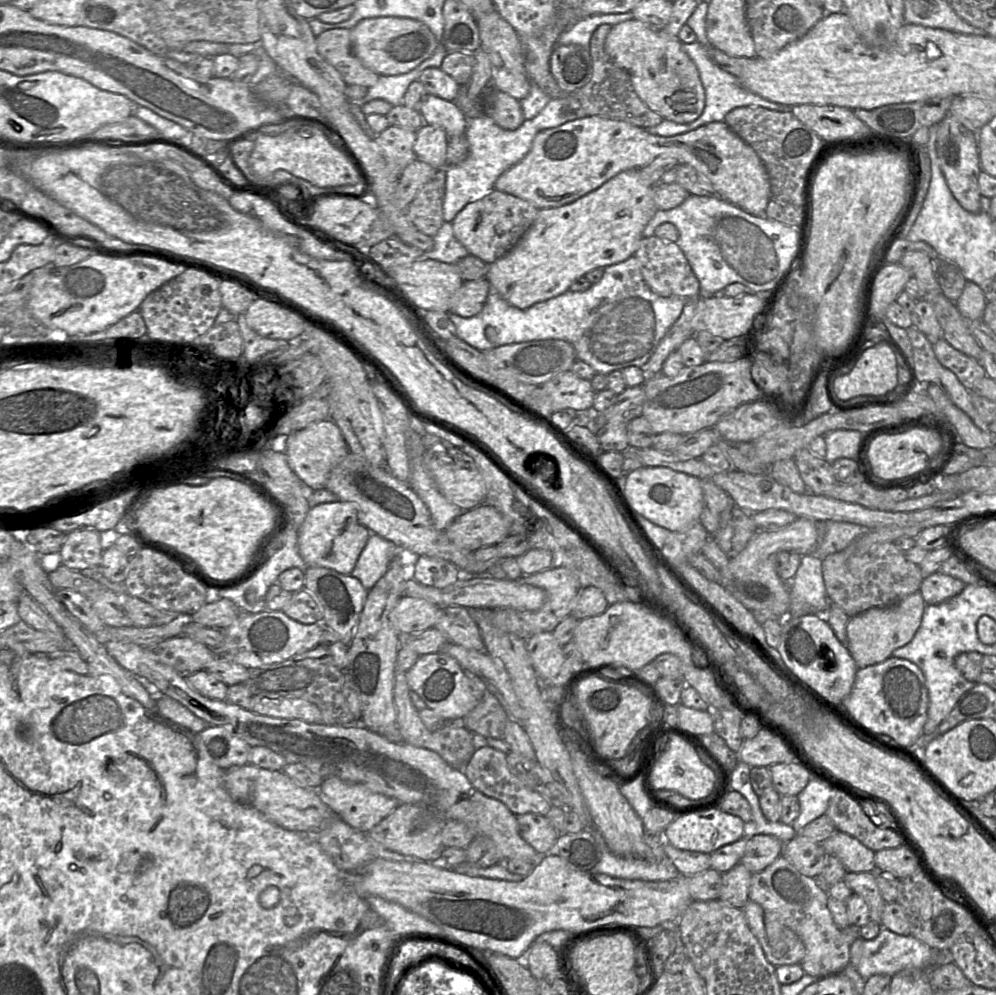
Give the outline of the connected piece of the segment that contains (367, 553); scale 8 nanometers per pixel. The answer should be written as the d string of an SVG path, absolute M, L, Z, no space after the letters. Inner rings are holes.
M371 533L351 576L357 578L369 591L385 575L394 559L407 556L408 554L393 542Z

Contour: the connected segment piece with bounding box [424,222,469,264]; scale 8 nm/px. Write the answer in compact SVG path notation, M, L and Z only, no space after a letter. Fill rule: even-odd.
M443 222L433 236L433 248L424 252L424 257L446 264L456 264L469 255L467 249L455 238L451 223Z

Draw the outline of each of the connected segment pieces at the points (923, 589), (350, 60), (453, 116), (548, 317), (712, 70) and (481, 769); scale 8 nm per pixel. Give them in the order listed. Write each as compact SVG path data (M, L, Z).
M938 571L922 580L919 591L926 605L936 605L960 594L966 586L960 579Z
M349 29L324 31L315 37L315 42L318 53L339 72L346 85L361 85L370 88L377 83L379 75L365 67L352 52Z
M426 94L419 103L419 113L425 124L441 127L447 136L466 133L467 118L454 101L446 101Z
M633 255L621 263L605 267L602 279L584 292L568 290L527 309L519 309L510 305L490 285L486 303L480 313L468 318L448 313L448 317L456 328L457 337L479 351L521 342L560 339L573 345L578 360L588 363L597 374L608 375L628 366L643 368L669 328L680 317L687 300L655 294L645 283L639 262Z
M694 42L690 44L682 43L682 49L694 62L699 72L701 83L705 91L705 107L702 114L693 122L687 124L678 124L670 120L663 120L656 126L646 128L646 130L657 136L670 137L678 134L686 133L688 131L697 129L703 125L706 125L710 122L720 122L724 121L725 116L732 109L739 107L762 107L768 110L776 112L790 112L792 113L793 106L781 106L778 103L771 102L763 97L754 94L746 90L739 82L739 79L734 75L722 70L719 68L709 57L708 49L701 45L699 42Z
M479 739L479 745L463 768L463 772L471 785L484 795L504 803L515 814L536 813L545 815L551 805L539 793L524 786L509 770L506 754L491 746L485 745L485 740Z

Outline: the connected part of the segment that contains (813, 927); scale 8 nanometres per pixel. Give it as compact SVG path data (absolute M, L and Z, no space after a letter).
M783 855L752 874L749 899L774 914L776 920L798 935L805 946L805 956L800 965L806 974L816 978L839 973L850 964L852 942L834 923L827 906L828 898L827 890L816 878L800 873Z

